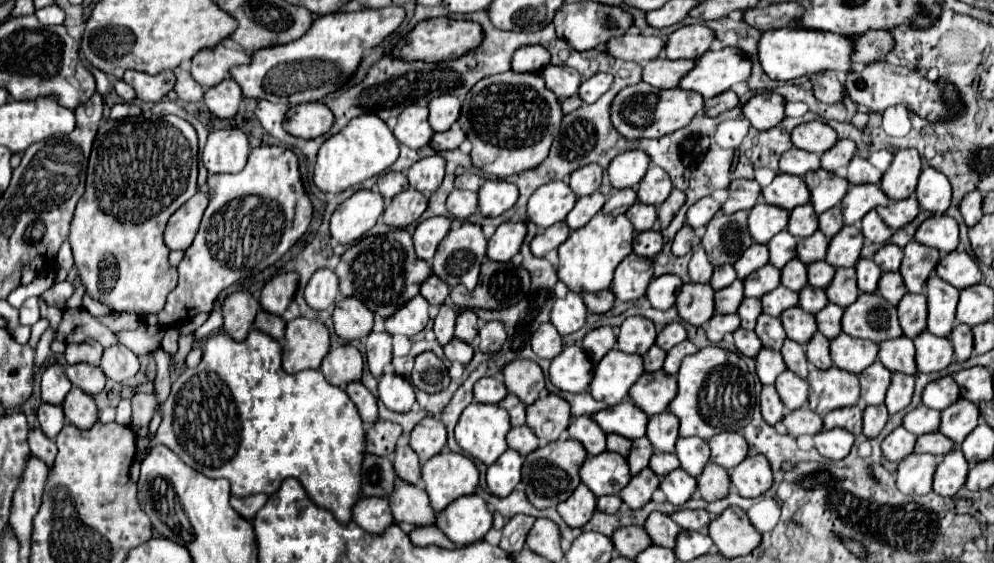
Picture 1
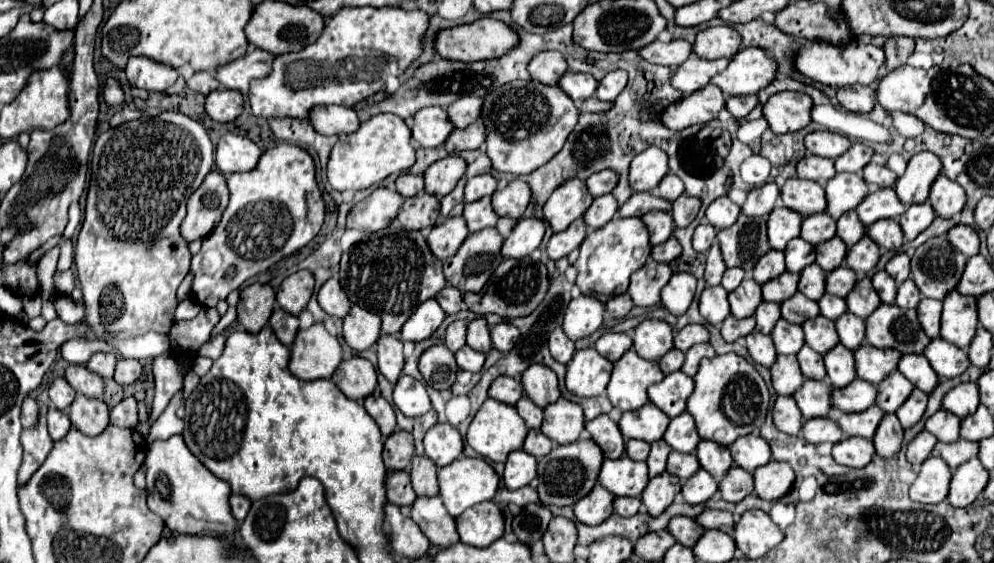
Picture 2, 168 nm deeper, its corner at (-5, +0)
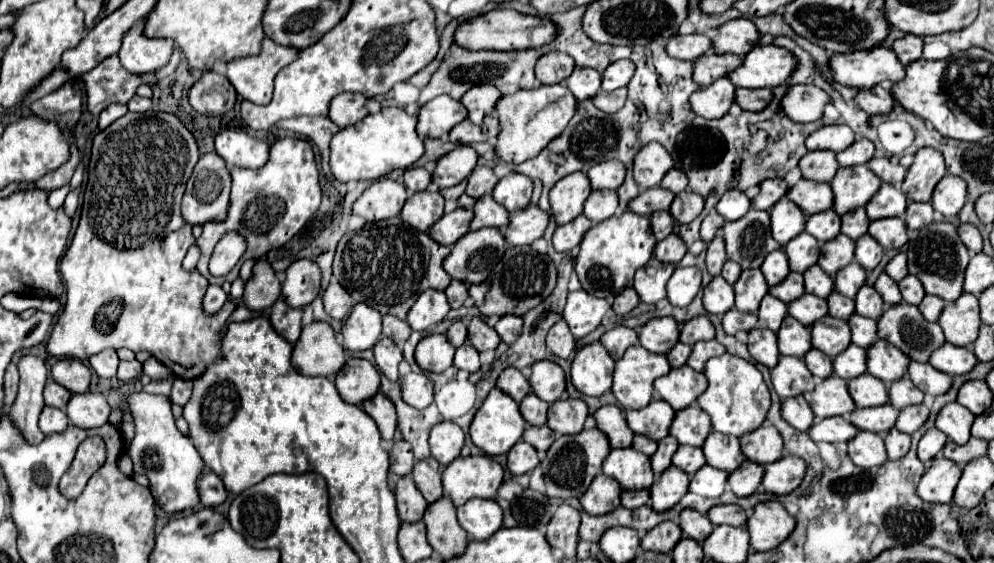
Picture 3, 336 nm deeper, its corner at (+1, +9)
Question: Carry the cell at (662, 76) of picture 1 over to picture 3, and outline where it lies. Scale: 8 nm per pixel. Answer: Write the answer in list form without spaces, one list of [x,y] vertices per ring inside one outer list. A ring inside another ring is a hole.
[[[705,54],[695,62],[693,80],[697,80],[699,86],[709,86],[713,84],[713,80],[729,76],[741,64],[743,58],[737,54]]]

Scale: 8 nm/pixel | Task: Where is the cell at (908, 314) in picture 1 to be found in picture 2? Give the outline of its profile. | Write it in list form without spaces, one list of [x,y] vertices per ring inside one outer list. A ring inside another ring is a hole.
[[[921,299],[917,305],[917,317],[927,333],[927,337],[937,337],[939,335],[939,319],[941,319],[941,301],[931,301],[931,299]]]

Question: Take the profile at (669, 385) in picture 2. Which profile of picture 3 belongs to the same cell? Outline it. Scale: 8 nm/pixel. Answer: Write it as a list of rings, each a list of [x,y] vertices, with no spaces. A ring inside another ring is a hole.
[[[689,366],[673,368],[669,376],[655,380],[655,392],[675,410],[687,408],[693,404],[707,388],[707,378],[703,372],[695,372]]]

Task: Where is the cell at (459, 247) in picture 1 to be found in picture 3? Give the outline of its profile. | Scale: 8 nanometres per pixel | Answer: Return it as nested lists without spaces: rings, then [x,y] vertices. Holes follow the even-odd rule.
[[[499,228],[469,232],[465,238],[453,244],[451,254],[443,260],[443,268],[449,276],[463,280],[465,284],[481,284],[503,258],[505,246],[507,244]]]

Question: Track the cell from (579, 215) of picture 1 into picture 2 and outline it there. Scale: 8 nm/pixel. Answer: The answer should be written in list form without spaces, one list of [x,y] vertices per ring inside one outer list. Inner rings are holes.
[[[613,195],[595,197],[593,203],[591,203],[591,207],[585,211],[583,221],[585,221],[585,225],[589,229],[599,229],[599,227],[603,227],[603,223],[607,223],[607,221],[613,219],[613,215],[615,215],[617,209],[619,209],[619,205],[617,205],[617,201],[615,201]]]

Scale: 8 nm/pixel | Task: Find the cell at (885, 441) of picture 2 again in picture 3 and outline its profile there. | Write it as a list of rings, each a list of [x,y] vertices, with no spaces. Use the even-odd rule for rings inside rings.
[[[893,428],[893,432],[889,432],[889,436],[885,438],[885,446],[889,452],[889,460],[899,460],[909,452],[911,436],[897,432],[897,428]]]

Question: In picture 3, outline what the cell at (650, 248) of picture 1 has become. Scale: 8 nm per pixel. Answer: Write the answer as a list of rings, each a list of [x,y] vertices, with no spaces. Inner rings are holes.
[[[677,234],[667,236],[667,240],[661,240],[655,248],[655,258],[665,264],[677,264],[683,256],[685,256],[685,242]]]

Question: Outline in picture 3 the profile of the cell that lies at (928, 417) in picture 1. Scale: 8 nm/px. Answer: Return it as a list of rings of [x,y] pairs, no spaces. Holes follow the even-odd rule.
[[[953,402],[953,404],[947,404],[939,412],[935,426],[941,432],[945,432],[949,436],[949,440],[953,440],[955,444],[967,444],[969,438],[971,438],[973,420],[975,420],[973,412],[969,412],[959,402]]]

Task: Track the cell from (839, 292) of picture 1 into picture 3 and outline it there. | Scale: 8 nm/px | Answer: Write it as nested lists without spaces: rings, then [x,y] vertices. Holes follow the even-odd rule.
[[[871,286],[861,288],[861,292],[855,298],[855,304],[857,304],[857,314],[865,316],[865,318],[879,320],[885,312],[885,302],[881,300],[881,296]]]

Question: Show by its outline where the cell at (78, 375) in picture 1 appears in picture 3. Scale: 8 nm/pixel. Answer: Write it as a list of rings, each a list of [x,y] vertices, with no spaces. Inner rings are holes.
[[[61,358],[53,368],[51,368],[51,378],[65,386],[71,394],[83,394],[89,390],[91,382],[91,370],[87,364],[81,360],[73,358]]]

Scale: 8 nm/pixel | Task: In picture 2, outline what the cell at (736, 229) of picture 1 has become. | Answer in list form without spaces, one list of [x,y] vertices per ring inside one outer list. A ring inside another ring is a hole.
[[[741,213],[731,227],[717,233],[727,267],[741,265],[747,275],[751,273],[755,261],[759,261],[759,257],[771,249],[767,243],[765,223],[765,217],[747,217]]]

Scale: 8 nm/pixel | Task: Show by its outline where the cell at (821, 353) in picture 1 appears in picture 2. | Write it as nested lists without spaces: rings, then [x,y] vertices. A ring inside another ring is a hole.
[[[841,343],[835,345],[831,351],[823,355],[827,375],[835,387],[845,387],[855,379],[855,365],[853,365],[853,351],[843,347]]]

